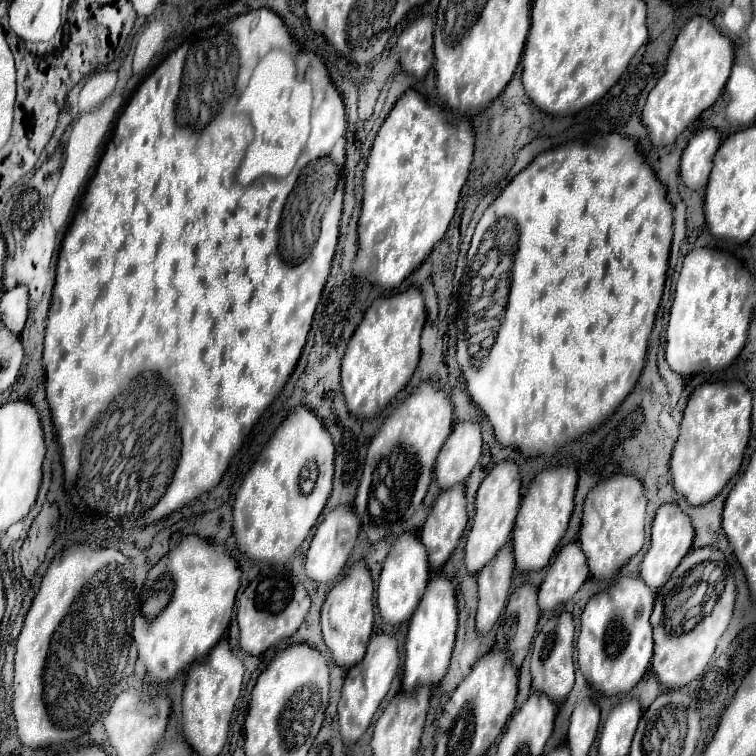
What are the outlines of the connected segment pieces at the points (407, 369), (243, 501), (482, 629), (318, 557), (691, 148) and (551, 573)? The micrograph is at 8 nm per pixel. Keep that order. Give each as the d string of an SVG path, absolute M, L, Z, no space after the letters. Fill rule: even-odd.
M418 288L396 296L376 298L354 330L342 360L342 394L348 410L360 418L372 418L386 408L412 378L420 358L420 332L426 322L424 298Z
M296 406L276 428L236 492L232 510L236 546L250 560L288 562L316 524L332 490L332 474L334 444L330 434L310 408ZM312 464L316 466L318 476L312 492L302 494L300 472Z
M502 546L492 562L488 562L478 574L478 612L476 612L476 630L480 634L490 632L490 628L500 618L514 572L514 554L512 546Z
M336 506L334 510L330 510L328 514L324 514L322 522L316 528L316 534L312 536L308 554L306 554L306 574L310 580L316 582L332 582L344 568L354 544L356 544L356 536L360 530L360 520L354 512L352 506Z
M704 128L694 134L682 154L680 178L692 188L700 190L708 182L708 174L712 170L712 158L720 146L720 134L714 128Z
M570 542L562 546L556 560L548 568L544 582L538 592L540 610L556 610L564 602L568 602L578 588L588 580L588 564L586 556L580 550L578 542Z

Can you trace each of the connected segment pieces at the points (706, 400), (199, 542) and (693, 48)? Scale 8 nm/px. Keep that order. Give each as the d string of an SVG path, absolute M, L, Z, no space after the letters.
M740 382L702 384L692 392L670 460L674 488L684 494L688 504L710 502L740 470L750 438L750 410L752 396Z
M188 536L172 548L172 602L152 620L142 612L134 618L138 658L146 664L150 680L172 680L188 664L208 656L230 624L240 578L242 572L236 560L226 554L224 544L214 544L200 536Z
M694 16L686 22L668 54L666 72L648 94L642 110L642 122L646 124L654 146L672 144L692 120L718 100L730 76L732 62L734 46L730 38L726 38L710 20Z

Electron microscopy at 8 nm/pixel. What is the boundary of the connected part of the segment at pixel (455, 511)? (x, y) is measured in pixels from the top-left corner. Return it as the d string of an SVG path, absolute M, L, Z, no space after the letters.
M464 484L444 490L436 500L420 532L432 568L442 568L454 552L468 522Z

